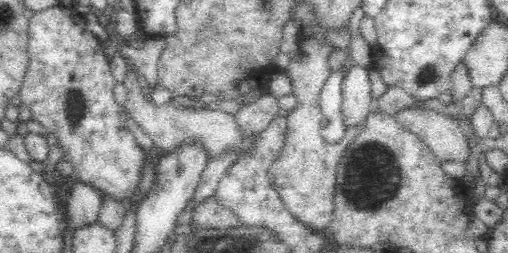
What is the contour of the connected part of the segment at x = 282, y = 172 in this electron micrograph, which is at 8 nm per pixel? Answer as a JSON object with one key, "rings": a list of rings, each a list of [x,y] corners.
{"rings":[[[301,42],[299,45],[299,55],[291,58],[291,63],[285,74],[293,80],[293,94],[297,97],[297,105],[288,113],[288,127],[285,131],[283,144],[279,148],[278,154],[271,160],[268,167],[268,182],[278,198],[283,202],[286,210],[311,233],[323,233],[329,225],[334,210],[334,191],[336,184],[336,171],[342,153],[349,147],[347,143],[327,144],[323,140],[323,129],[321,128],[322,112],[318,106],[319,94],[327,77],[332,74],[327,66],[327,53],[331,47],[326,43]]]}

